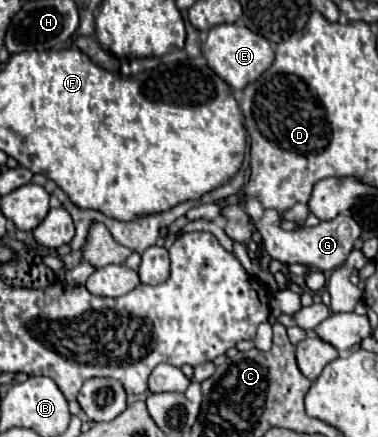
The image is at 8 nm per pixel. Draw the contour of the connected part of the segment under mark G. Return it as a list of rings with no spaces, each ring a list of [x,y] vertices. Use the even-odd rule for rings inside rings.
[[[268,209],[264,217],[256,223],[256,227],[264,239],[264,249],[272,259],[284,265],[300,263],[306,267],[316,267],[320,271],[332,271],[344,265],[348,253],[352,251],[354,241],[360,237],[360,227],[350,215],[338,215],[330,221],[322,221],[316,227],[300,227],[296,231],[284,231],[280,229],[280,213]]]

